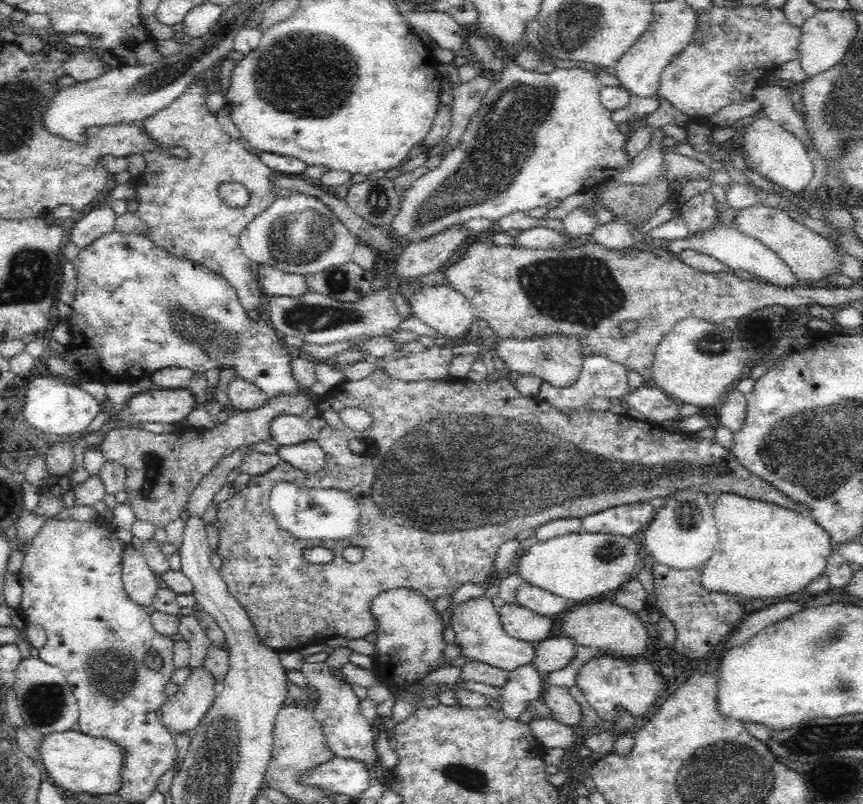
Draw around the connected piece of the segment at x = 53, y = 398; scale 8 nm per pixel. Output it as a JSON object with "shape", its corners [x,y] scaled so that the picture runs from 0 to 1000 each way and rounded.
{"shape":[[[73,469],[42,470],[32,490],[28,493],[28,525],[37,532],[56,540],[79,542],[89,537],[97,537],[104,525],[114,517],[116,501],[88,475],[75,473]]]}

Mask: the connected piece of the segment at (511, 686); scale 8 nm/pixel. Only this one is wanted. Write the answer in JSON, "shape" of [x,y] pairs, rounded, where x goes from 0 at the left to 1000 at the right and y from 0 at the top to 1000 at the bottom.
{"shape":[[[616,823],[612,828],[603,828],[590,835],[586,851],[577,856],[577,871],[582,886],[593,896],[600,896],[612,873],[621,871],[627,864],[627,851],[630,841],[621,833]]]}

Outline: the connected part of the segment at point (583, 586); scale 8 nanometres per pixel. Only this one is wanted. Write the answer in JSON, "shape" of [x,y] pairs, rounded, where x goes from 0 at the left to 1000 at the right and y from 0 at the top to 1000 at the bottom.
{"shape":[[[671,660],[616,679],[604,692],[598,714],[607,725],[619,726],[656,746],[687,748],[707,741],[736,719],[742,683],[731,668]]]}

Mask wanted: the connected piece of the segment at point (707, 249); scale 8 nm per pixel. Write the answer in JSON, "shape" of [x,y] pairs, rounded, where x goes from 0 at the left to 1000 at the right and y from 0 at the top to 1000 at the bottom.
{"shape":[[[834,279],[827,286],[818,289],[816,294],[800,294],[797,299],[765,299],[760,306],[762,308],[771,308],[779,316],[788,316],[790,311],[795,310],[804,310],[825,317],[825,320],[841,330],[846,330],[849,335],[864,336],[871,343],[879,346],[883,352],[900,356],[906,361],[930,353],[922,343],[922,340],[911,330],[911,325],[906,323],[902,316],[888,307],[881,299],[864,294],[852,281]]]}

